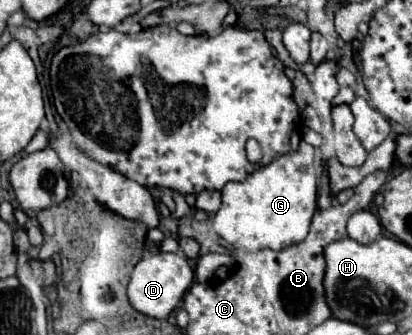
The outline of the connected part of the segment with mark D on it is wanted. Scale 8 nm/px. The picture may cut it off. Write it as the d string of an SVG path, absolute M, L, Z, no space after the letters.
M154 253L154 255L144 255L138 265L134 267L134 273L130 277L128 283L128 299L130 305L148 315L148 317L156 317L156 319L166 319L174 307L182 301L184 293L188 291L188 287L194 281L194 269L188 263L188 257L184 257L182 253Z

